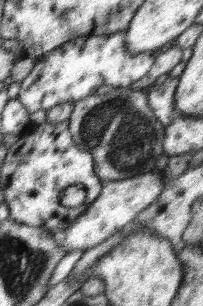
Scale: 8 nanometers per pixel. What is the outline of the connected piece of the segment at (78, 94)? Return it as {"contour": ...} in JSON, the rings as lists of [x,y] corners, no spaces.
{"contour":[[[126,30],[116,31],[104,38],[80,37],[65,43],[61,49],[54,50],[47,57],[36,62],[29,75],[20,83],[18,100],[29,114],[49,111],[60,103],[79,102],[88,95],[95,94],[101,85],[129,86],[145,77],[160,51],[153,53],[132,53],[127,49]]]}

